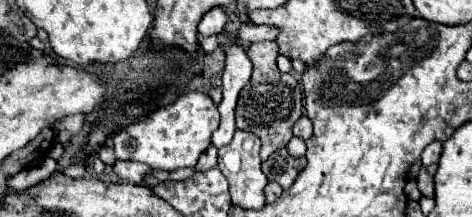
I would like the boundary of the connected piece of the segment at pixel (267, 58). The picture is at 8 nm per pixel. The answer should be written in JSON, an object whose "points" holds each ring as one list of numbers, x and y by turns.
{"points":[[266,41,266,43,252,43,248,47,248,55,254,63,252,79,250,83,240,91,238,105,236,105,236,127,252,131,262,141,260,159,266,161,276,149,286,147,292,139,292,125,302,117,302,89,296,81,296,77,280,73,276,65,278,43]]}

